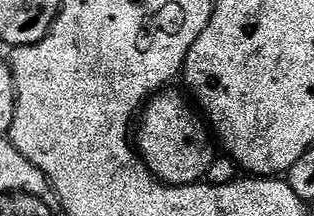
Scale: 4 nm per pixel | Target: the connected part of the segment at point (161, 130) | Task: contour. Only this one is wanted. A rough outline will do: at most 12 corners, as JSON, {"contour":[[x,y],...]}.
{"contour":[[174,90],[159,91],[136,127],[157,179],[186,187],[216,157],[207,124]]}

